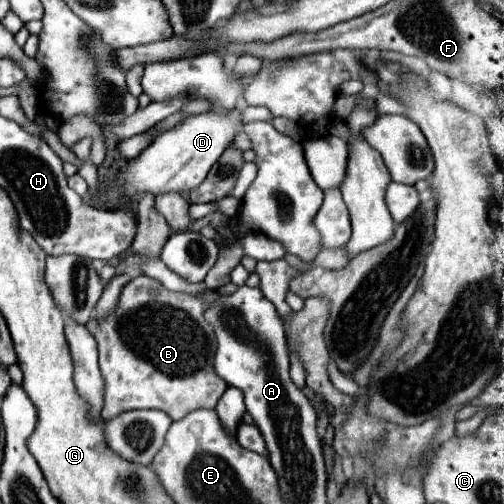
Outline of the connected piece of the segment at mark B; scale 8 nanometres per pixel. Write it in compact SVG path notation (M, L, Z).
M141 274L124 287L116 315L88 323L98 341L100 371L106 379L104 419L130 409L160 409L178 421L196 409L216 407L228 385L214 373L216 335L204 319L206 309L202 299L174 293Z

